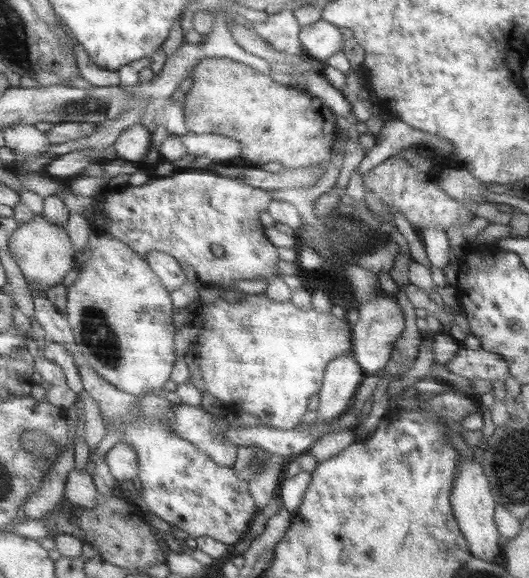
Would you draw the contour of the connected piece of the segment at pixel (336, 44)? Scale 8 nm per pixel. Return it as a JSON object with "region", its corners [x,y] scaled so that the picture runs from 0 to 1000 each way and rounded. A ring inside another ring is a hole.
{"region":[[[607,31],[592,42],[571,45],[567,69],[584,99],[603,106],[618,102],[641,87],[648,87],[648,66],[641,47]]]}

